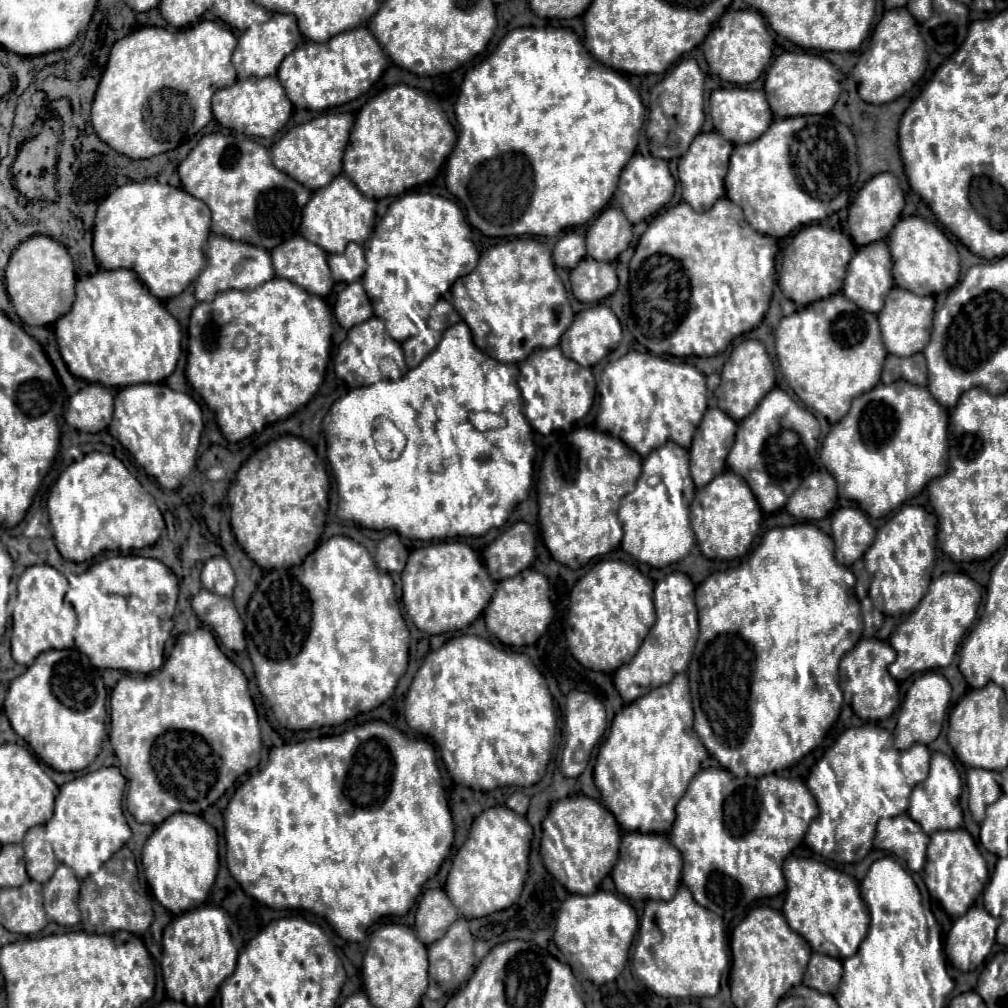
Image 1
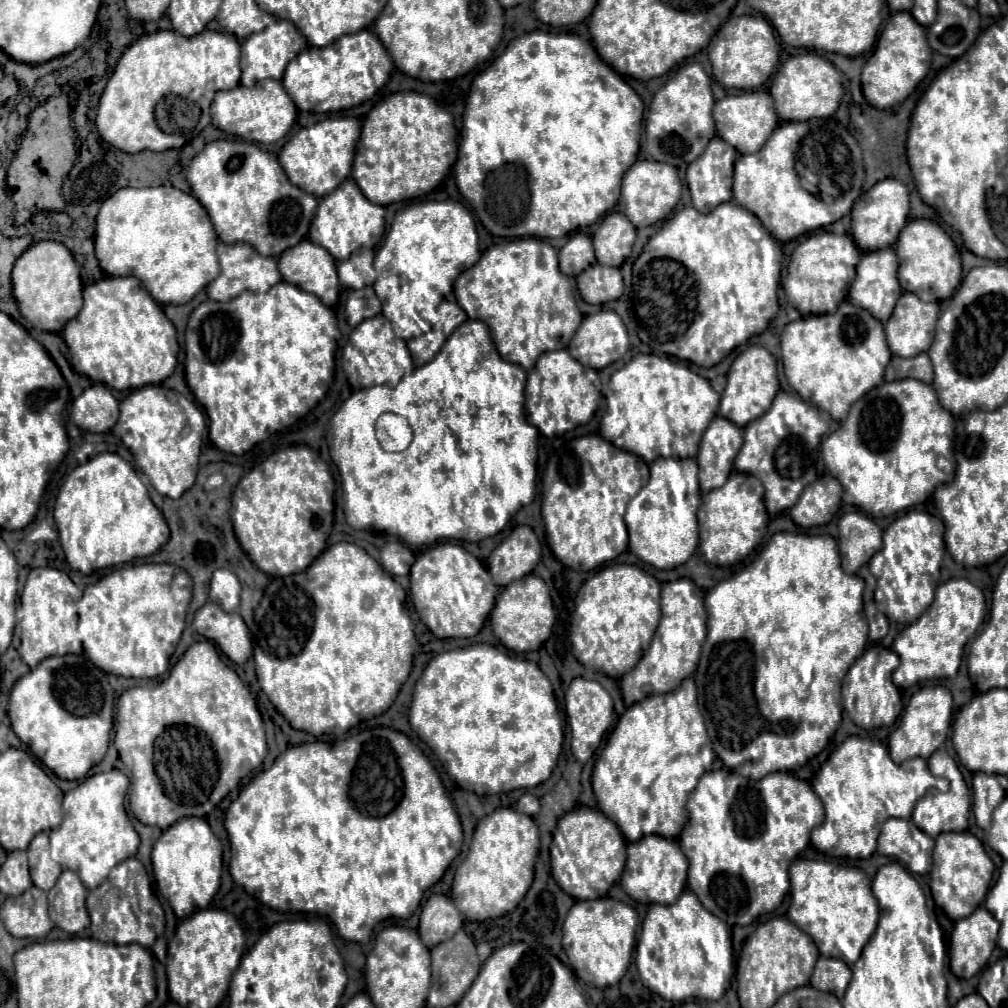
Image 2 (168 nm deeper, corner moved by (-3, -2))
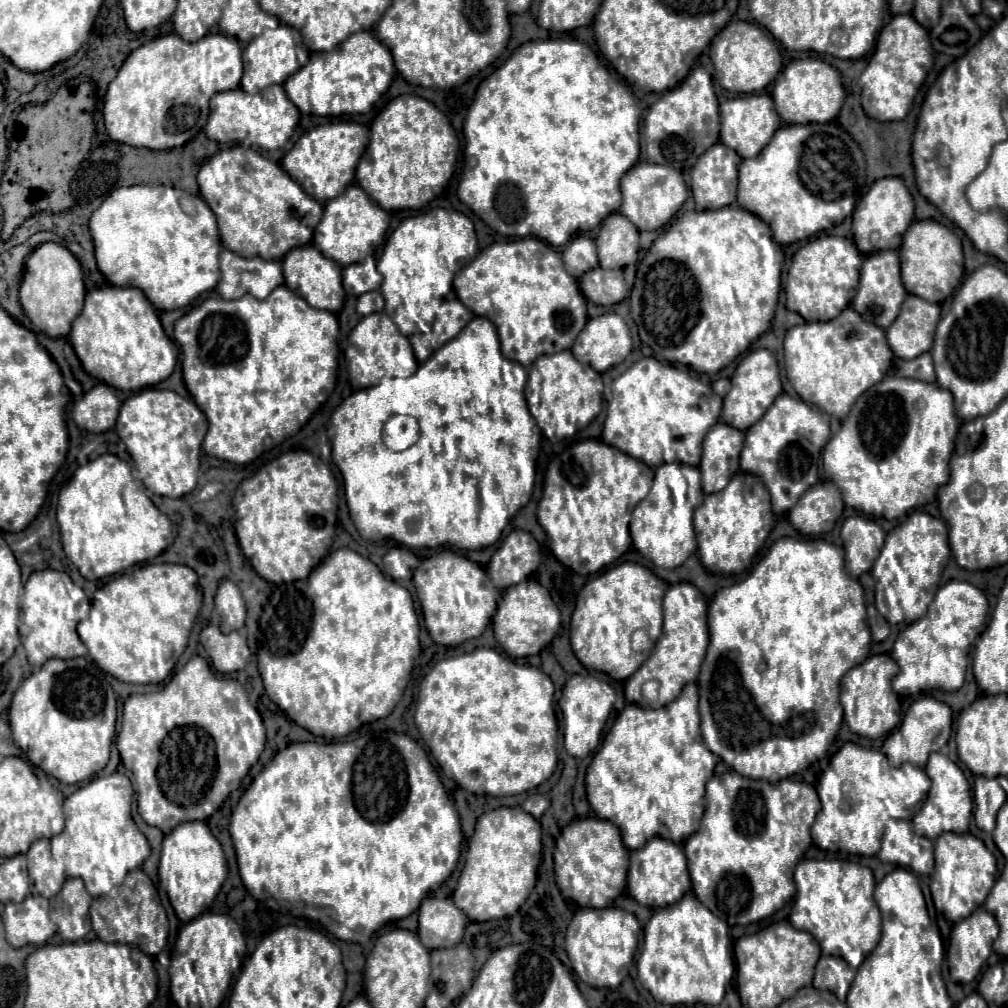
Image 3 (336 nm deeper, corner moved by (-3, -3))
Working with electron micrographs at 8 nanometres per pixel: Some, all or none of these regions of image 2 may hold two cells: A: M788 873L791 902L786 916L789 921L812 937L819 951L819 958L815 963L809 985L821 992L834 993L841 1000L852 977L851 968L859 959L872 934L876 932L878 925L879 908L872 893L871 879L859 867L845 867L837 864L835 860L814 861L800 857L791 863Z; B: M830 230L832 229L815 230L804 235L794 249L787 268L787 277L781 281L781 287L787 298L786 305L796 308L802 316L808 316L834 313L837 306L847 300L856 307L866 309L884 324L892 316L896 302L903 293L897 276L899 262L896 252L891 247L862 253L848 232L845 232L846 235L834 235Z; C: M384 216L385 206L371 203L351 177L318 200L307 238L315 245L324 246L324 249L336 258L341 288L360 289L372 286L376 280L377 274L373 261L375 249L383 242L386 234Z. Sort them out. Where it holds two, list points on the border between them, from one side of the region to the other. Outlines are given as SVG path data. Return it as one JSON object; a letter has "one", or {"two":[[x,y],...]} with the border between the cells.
{"A":{"two":[[819,956],[825,955],[841,958],[851,967]]},"B":{"two":[[862,253],[855,266],[853,280],[848,287],[847,299]]},"C":{"two":[[374,249],[372,247],[361,247],[347,258],[337,261]]}}

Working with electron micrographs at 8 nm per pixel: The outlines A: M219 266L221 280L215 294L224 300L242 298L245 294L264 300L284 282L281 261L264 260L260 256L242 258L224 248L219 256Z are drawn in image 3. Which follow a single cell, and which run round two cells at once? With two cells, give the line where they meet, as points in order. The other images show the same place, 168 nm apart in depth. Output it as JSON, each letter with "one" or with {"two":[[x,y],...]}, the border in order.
{"A":"one"}

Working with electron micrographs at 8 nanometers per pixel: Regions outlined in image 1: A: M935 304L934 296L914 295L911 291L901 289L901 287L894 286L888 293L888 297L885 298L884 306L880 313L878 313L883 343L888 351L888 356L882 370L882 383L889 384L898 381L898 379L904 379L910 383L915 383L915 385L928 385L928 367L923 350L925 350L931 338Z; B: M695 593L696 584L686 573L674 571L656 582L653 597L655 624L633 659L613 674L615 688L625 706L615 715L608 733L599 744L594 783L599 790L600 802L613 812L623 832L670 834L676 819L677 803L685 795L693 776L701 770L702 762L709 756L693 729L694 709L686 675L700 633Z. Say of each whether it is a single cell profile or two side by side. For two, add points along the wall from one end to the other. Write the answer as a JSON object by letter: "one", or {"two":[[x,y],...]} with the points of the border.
{"A":{"two":[[922,352],[915,352],[908,356],[888,354]]},"B":{"two":[[685,674],[676,674],[665,684],[651,688],[625,704]]}}

